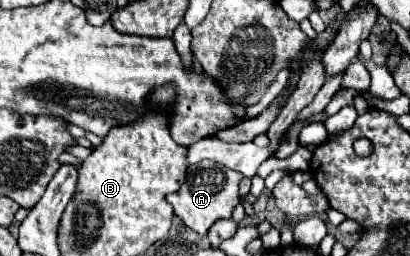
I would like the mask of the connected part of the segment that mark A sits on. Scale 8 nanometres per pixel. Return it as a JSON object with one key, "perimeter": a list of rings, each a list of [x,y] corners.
{"perimeter":[[[203,160],[195,166],[187,168],[187,176],[179,192],[173,192],[167,196],[167,202],[173,206],[175,214],[183,220],[183,224],[197,234],[205,236],[213,222],[221,218],[231,218],[235,206],[239,204],[239,180],[243,176],[239,172],[229,170],[223,164],[217,164],[213,160]]]}

